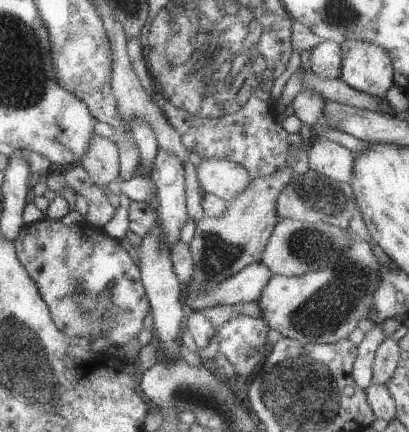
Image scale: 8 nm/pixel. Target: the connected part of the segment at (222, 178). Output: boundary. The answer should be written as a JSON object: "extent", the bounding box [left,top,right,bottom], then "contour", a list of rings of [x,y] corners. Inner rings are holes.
{"extent":[195,158,254,201],"contour":[[[217,158],[202,159],[195,171],[199,189],[224,201],[232,200],[254,180],[240,164]]]}

